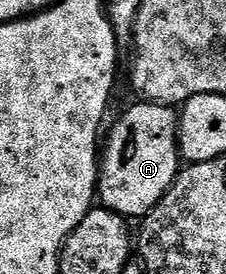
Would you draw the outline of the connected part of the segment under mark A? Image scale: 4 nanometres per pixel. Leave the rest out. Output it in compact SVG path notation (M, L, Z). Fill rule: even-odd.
M138 100L137 105L133 105L117 122L113 125L113 130L109 133L109 138L104 138L103 141L103 156L99 161L99 201L102 206L106 209L110 209L112 213L117 213L121 217L126 219L132 219L132 217L137 217L136 219L144 219L147 214L153 210L158 203L163 199L163 195L167 195L167 191L175 183L178 173L181 172L183 168L183 162L181 160L181 151L177 148L177 122L179 120L179 113L176 108L170 107L168 105L156 105L154 101L143 101Z

